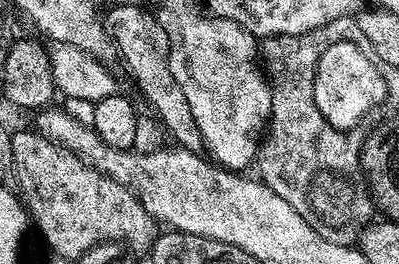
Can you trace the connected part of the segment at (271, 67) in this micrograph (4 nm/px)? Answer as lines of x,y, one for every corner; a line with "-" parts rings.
346,16
334,19
321,29
309,33
266,37
259,42
258,53
272,87
272,111
268,114
266,132
259,142
254,165
260,168
259,180
268,185
274,195
282,195
282,199
286,199
286,203
290,203
290,207
294,207
294,211
298,211
298,215
302,215
302,219
306,219
306,223
310,223
310,227
322,235
322,239
330,239
330,243
339,245
352,245
359,238
361,229
373,220
374,202
367,189
363,190
360,185
356,185
356,177
340,167
340,130
327,121
314,99
315,73
320,53
336,41
352,41
364,47
366,35
362,35
351,16

